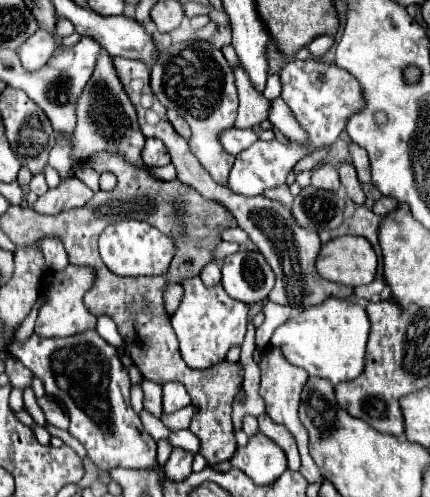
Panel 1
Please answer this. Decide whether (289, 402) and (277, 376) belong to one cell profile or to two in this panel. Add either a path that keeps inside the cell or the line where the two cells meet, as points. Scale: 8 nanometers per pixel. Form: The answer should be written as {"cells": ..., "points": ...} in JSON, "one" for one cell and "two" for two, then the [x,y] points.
{"cells":"one","points":[[291,402]]}

